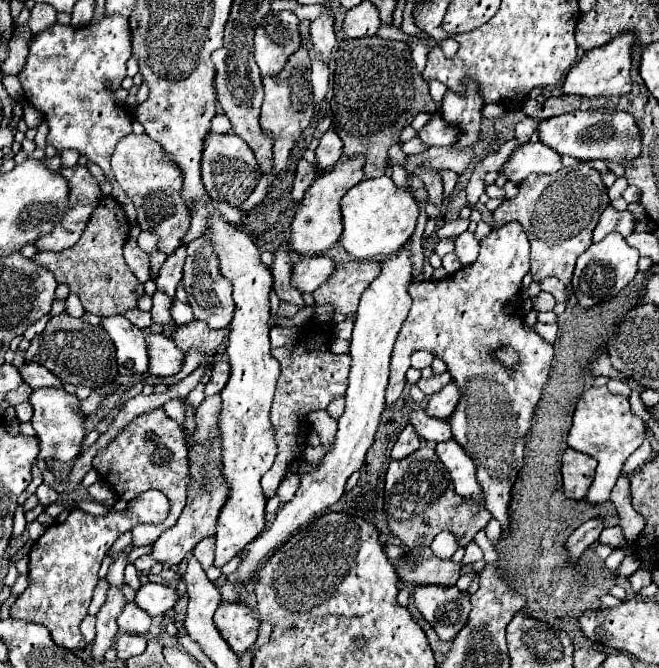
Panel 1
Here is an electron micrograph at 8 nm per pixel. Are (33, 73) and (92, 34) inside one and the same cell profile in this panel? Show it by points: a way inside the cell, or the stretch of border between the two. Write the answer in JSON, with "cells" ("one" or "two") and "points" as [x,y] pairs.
{"cells":"one","points":[[61,63]]}

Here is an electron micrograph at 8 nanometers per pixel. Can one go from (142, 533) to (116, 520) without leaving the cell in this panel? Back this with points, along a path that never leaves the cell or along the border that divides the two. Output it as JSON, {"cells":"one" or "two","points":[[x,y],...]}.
{"cells":"two","points":[[128,502],[145,491],[159,490],[167,496],[170,503],[170,511],[164,521],[157,524],[138,524],[131,530]]}

